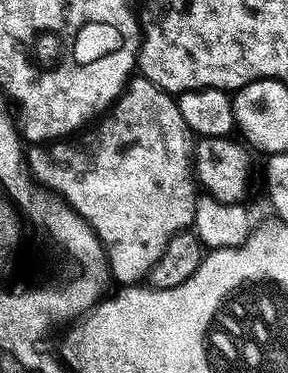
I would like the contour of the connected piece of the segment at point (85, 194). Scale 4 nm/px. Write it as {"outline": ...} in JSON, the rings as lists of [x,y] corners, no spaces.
{"outline":[[[149,85],[147,89],[148,114],[119,114],[112,108],[95,125],[75,136],[57,140],[49,146],[32,144],[26,150],[33,178],[40,185],[55,190],[83,216],[86,224],[90,224],[104,245],[112,277],[120,284],[140,284],[147,279],[166,244],[170,244],[175,234],[192,226],[198,197],[198,183],[194,177],[194,135],[186,120],[182,120],[182,112],[173,95],[161,86]]]}

